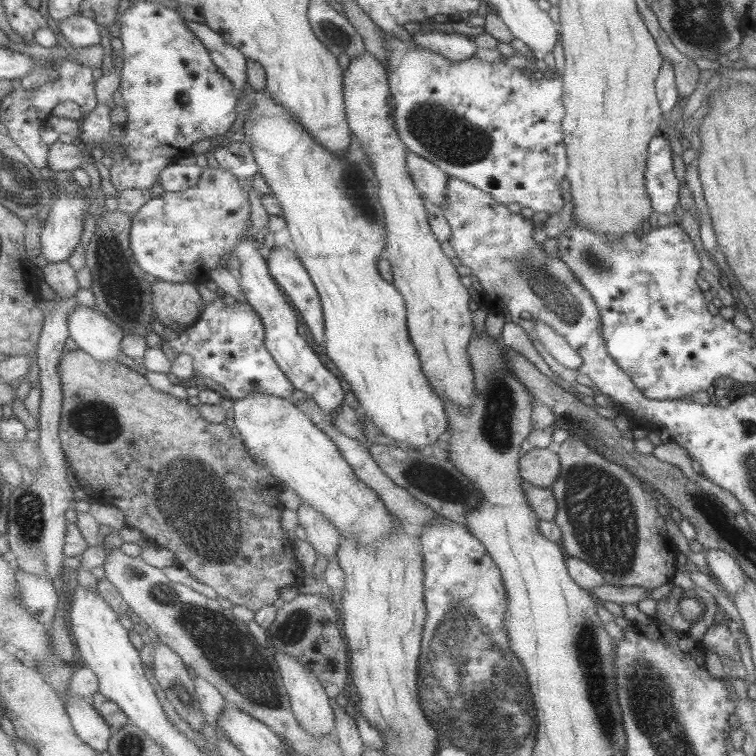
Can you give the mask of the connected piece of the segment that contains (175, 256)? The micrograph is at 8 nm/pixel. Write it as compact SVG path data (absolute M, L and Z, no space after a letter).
M219 165L217 168L205 167L199 184L193 188L177 192L164 191L158 198L151 198L139 212L132 215L131 246L141 268L159 281L207 282L211 270L223 265L223 255L228 254L229 258L235 254L239 239L251 225L251 202L242 186L238 176Z

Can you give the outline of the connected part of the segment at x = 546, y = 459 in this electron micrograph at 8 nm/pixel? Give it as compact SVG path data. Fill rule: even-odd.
M532 448L520 455L518 472L524 482L547 489L555 483L559 475L560 462L554 449Z

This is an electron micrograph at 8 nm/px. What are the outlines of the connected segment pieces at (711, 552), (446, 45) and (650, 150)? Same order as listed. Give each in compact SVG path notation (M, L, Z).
M708 549L705 552L705 562L713 577L717 578L721 587L729 594L739 593L743 589L747 576L731 554L723 550Z
M420 30L413 34L418 46L447 58L449 62L461 62L475 54L476 46L473 40L463 34L448 33L440 30Z
M655 134L649 140L645 159L645 190L652 210L669 214L678 204L679 182L673 174L673 156L664 134Z

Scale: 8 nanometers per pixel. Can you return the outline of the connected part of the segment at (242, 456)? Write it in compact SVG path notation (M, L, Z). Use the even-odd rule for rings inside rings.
M82 349L68 351L60 365L62 382L64 383L64 408L62 409L62 422L60 425L60 437L68 462L74 469L74 477L84 480L93 491L94 501L107 505L115 505L122 509L126 516L126 526L137 528L146 535L148 544L159 545L177 554L179 565L185 570L189 570L195 578L212 586L223 598L227 598L235 605L249 607L255 612L263 607L273 605L279 596L281 588L285 586L307 586L307 576L305 569L298 561L295 552L294 540L287 538L283 530L283 511L286 506L282 503L281 493L284 487L278 483L277 478L271 475L267 466L262 466L259 461L251 456L244 439L239 436L235 427L229 428L224 423L213 423L203 418L199 406L189 404L187 400L179 400L171 394L163 394L155 390L143 374L137 370L120 364L118 361L98 362Z

